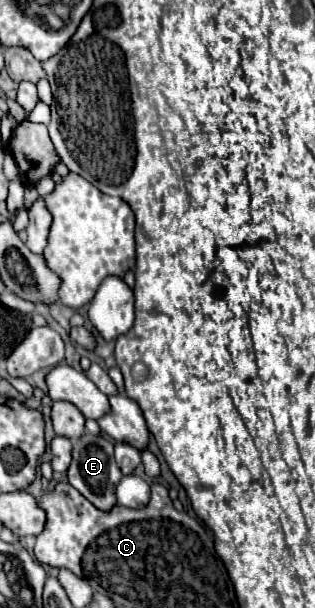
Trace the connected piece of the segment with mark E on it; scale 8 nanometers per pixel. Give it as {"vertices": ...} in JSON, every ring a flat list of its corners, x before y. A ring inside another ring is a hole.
{"vertices":[[85,432,81,438,73,440,73,460,67,470,67,480,73,488,77,488,89,502,93,502,99,510,111,510,115,506,115,486,123,478,115,456,113,456,113,442,105,436,95,436]]}

